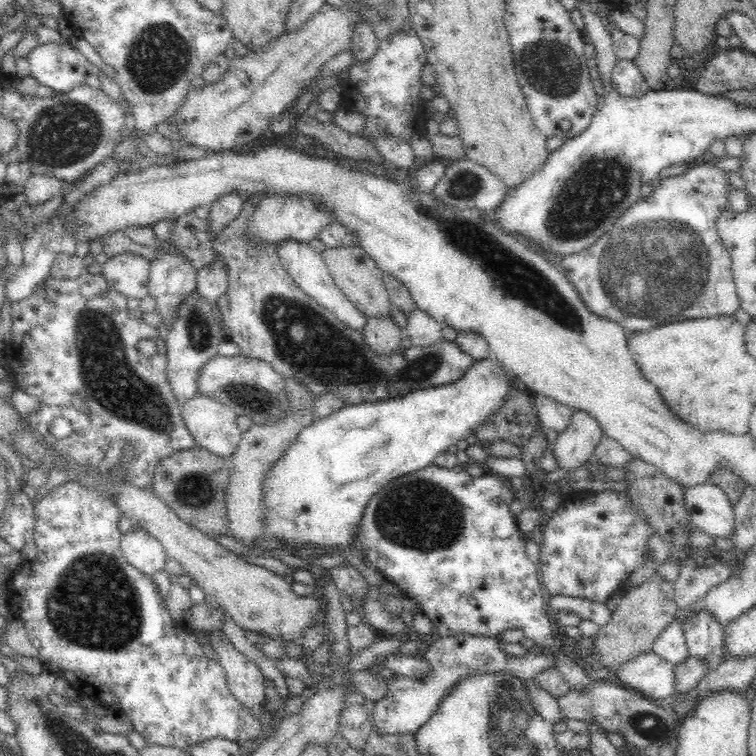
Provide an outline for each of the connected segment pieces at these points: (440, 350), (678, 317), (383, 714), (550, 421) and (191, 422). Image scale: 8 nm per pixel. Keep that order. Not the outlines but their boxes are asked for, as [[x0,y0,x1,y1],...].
[[212,197,475,405],[558,155,741,334],[373,633,553,736],[531,394,573,432],[181,394,243,458]]

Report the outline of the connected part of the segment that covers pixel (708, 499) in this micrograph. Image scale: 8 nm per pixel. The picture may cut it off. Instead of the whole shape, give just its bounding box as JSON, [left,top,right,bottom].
[683,481,734,538]

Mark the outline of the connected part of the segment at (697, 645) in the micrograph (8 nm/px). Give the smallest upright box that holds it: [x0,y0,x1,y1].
[683,607,725,670]

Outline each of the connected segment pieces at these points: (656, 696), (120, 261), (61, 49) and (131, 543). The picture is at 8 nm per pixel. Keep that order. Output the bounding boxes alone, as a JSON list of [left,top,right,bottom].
[[612,650,676,703],[102,250,150,300],[27,43,100,93],[120,527,166,576]]

